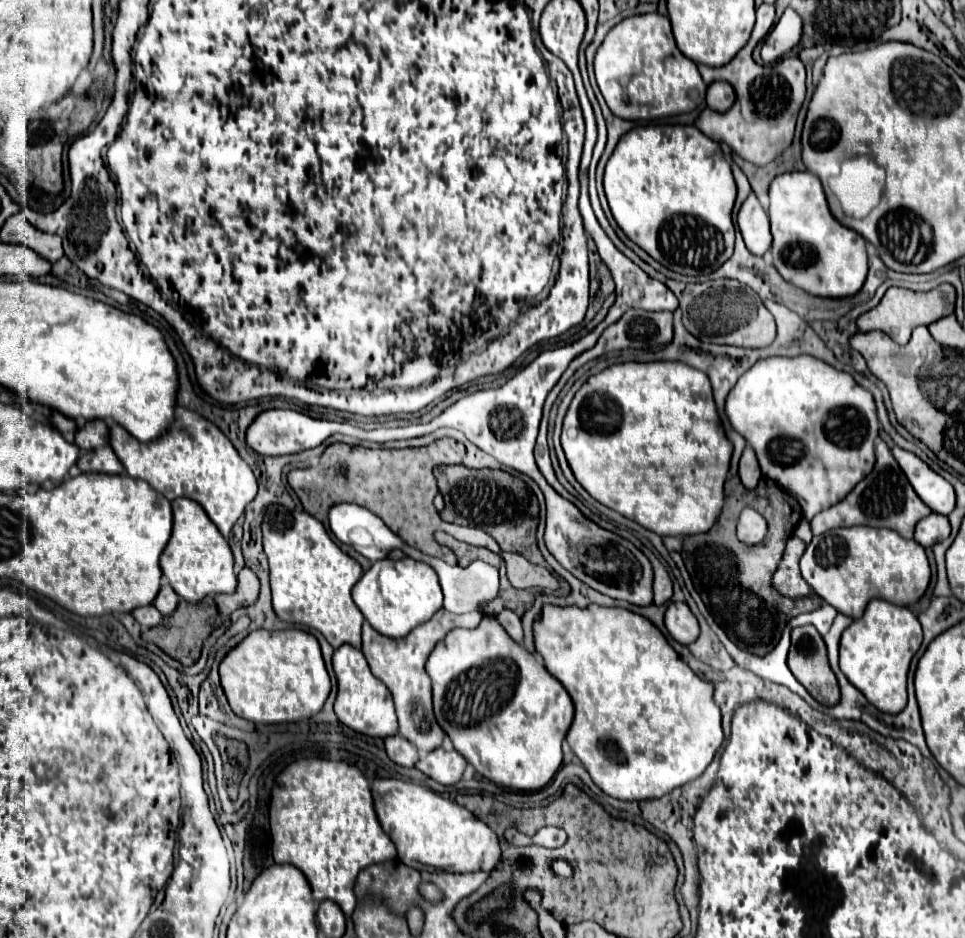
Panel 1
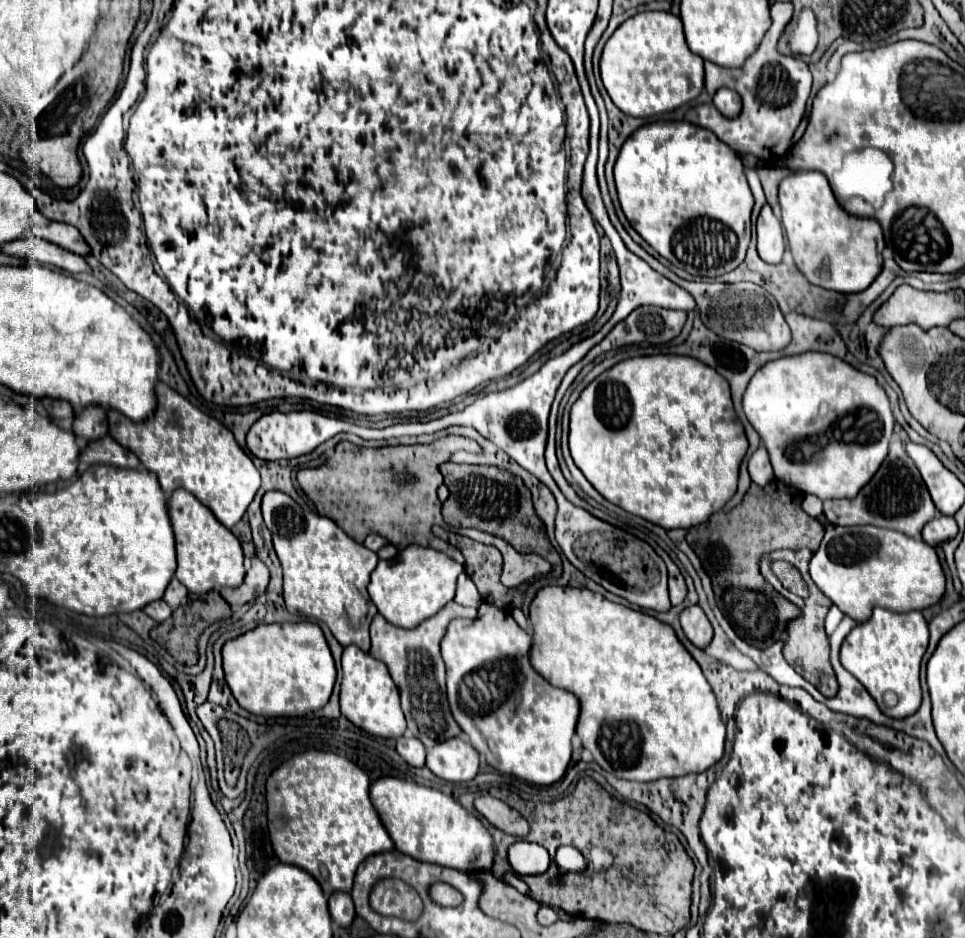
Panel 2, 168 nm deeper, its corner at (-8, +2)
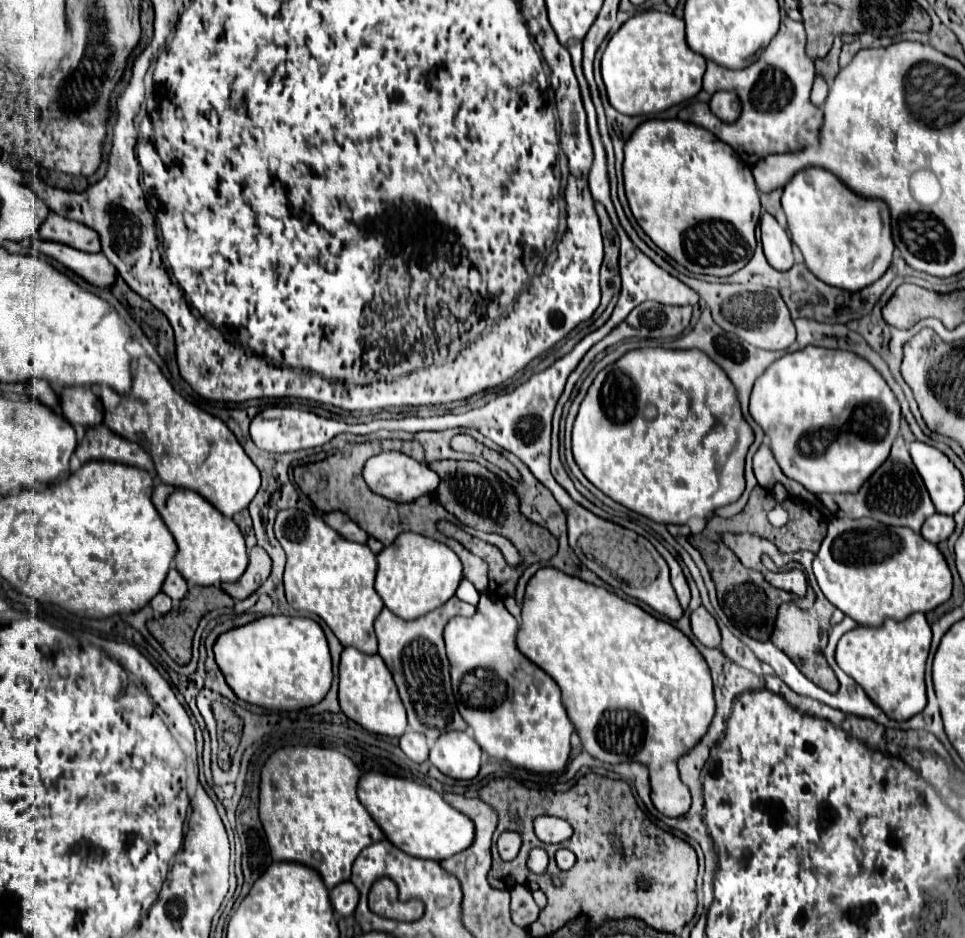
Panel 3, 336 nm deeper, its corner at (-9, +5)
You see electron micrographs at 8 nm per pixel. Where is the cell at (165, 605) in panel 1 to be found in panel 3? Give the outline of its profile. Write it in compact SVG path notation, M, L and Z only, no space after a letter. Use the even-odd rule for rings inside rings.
M171 569L167 579L165 579L165 583L163 583L163 593L169 595L177 605L187 595L187 589L189 589L187 581L177 573L177 569Z

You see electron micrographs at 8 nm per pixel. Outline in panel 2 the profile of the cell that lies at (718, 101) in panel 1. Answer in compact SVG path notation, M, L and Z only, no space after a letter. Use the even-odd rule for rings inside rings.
M722 88L714 94L714 106L718 108L718 112L726 118L736 118L742 110L742 100L734 90Z

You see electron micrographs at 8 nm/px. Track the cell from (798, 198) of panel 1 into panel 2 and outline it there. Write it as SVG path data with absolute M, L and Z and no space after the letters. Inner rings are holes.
M794 172L780 182L782 226L788 234L788 244L800 272L816 286L838 292L858 292L874 282L882 272L882 250L886 246L882 228L874 218L850 216L834 198L832 188L822 172Z

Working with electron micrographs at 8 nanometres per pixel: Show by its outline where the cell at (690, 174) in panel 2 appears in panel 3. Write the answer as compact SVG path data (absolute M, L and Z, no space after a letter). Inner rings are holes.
M649 119L649 121L641 123L625 143L623 181L625 181L625 195L627 195L627 201L629 201L629 207L633 211L633 217L637 219L639 227L649 235L649 239L659 249L663 249L679 265L687 267L687 271L697 273L697 275L725 277L725 275L731 275L731 273L743 269L749 263L749 259L753 257L753 251L755 251L755 245L757 245L755 243L755 225L759 221L759 195L757 195L757 189L755 189L755 181L753 181L749 167L745 167L737 159L735 151L729 145L725 145L723 141L719 141L711 131L697 127L697 125L691 125L691 123L685 123L681 119Z

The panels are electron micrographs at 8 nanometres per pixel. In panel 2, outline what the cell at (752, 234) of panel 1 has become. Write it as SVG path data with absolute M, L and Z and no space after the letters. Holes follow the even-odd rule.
M764 204L762 212L758 216L756 232L758 232L758 254L760 254L760 258L768 264L780 264L782 256L784 256L782 224L774 216L774 212L768 204Z

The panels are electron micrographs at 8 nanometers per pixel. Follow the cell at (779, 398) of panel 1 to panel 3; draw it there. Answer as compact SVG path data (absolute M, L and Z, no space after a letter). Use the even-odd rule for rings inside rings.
M805 347L771 363L767 371L755 381L749 413L769 437L771 451L783 475L799 481L813 495L855 493L889 457L891 445L899 433L901 419L899 401L869 361L849 351L831 351L823 347Z

